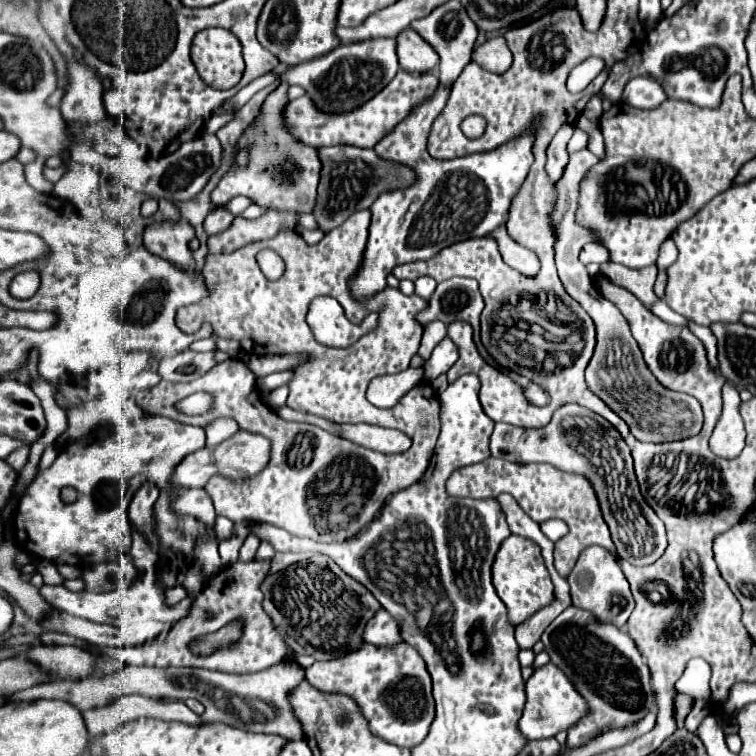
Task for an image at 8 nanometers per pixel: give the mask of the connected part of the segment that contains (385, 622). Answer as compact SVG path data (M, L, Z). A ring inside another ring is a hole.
M381 609L367 623L363 639L365 639L365 643L371 643L371 645L399 645L399 643L403 643L397 621L385 609Z

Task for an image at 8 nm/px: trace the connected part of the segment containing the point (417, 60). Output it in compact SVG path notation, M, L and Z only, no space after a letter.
M403 29L403 33L399 33L395 41L401 69L409 73L429 73L439 65L437 53L427 41L423 41L423 37L419 37L419 33L415 33L415 29Z

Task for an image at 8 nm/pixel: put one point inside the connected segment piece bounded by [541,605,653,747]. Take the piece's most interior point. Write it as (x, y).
(606, 667)

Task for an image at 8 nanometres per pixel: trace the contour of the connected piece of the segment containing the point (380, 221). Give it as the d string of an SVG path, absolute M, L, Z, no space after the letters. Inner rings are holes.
M439 83L435 97L431 97L427 105L419 105L419 109L415 109L415 113L411 113L411 117L407 117L399 129L395 129L395 133L389 133L383 137L383 141L379 141L379 145L375 145L375 153L379 157L411 167L417 173L417 179L407 189L381 193L369 209L369 243L365 249L363 265L349 283L357 299L375 295L377 291L385 289L387 275L401 263L431 259L453 243L485 237L495 231L505 223L509 205L529 173L533 163L533 137L529 137L529 133L493 151L473 153L459 159L439 161L429 155L427 135L431 131L433 119L446 105L451 91L449 87L451 85Z

